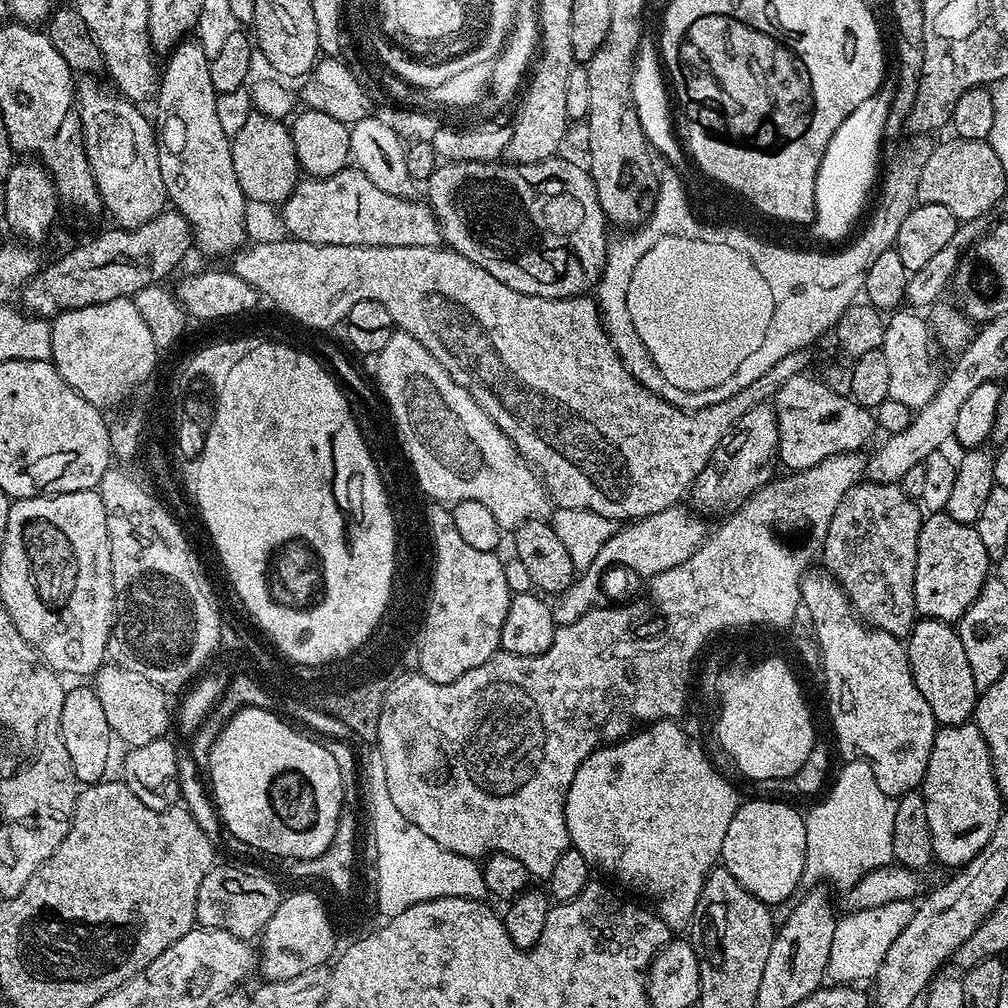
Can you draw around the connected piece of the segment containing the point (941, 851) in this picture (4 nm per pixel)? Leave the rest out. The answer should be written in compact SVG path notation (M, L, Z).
M974 722L949 724L937 731L930 762L926 766L922 795L926 802L926 818L930 818L933 857L944 864L956 864L952 866L969 864L982 850L982 846L990 842L990 834L994 834L994 826L998 826L1002 811L1002 797L994 778L988 743Z

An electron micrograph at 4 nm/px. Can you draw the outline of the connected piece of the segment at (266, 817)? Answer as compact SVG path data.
M245 707L220 729L208 756L212 767L210 795L223 827L234 839L272 856L285 856L288 862L318 858L330 846L342 815L344 776L335 754L326 745L303 736L275 714L267 708Z

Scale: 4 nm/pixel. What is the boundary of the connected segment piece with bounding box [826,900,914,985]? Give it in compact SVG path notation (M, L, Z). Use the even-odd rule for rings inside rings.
M899 900L867 908L861 912L848 912L844 916L841 915L836 921L834 942L830 942L827 979L833 985L838 985L851 981L851 976L860 976L864 971L868 971L868 974L876 973L878 966L882 966L882 958L886 958L886 950L890 950L892 945L884 944L884 948L872 948L872 944L876 944L876 936L898 938L898 934L906 930L906 922L910 922L913 907L913 901ZM896 920L900 920L900 924L896 924ZM884 924L888 924L888 932L884 932ZM840 936L844 936L844 944L840 944Z

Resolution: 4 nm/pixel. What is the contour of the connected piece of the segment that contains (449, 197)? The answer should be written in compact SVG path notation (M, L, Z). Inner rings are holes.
M560 159L539 160L536 164L483 164L469 160L441 163L426 182L426 200L440 223L443 243L453 252L482 266L486 274L494 274L494 278L510 286L510 290L518 290L518 294L568 300L572 296L591 293L604 272L610 236L604 233L605 221L587 167L580 165L579 168L572 160Z

